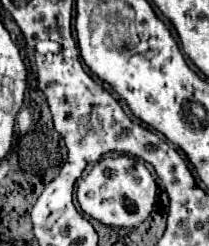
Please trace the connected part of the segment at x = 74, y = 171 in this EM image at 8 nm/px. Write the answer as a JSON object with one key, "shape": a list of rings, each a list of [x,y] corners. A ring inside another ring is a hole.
{"shape":[[[57,37],[57,43],[41,41],[35,49],[35,63],[37,63],[37,81],[39,89],[45,93],[47,103],[51,107],[55,129],[61,133],[63,143],[67,147],[67,161],[61,167],[61,173],[45,185],[43,193],[39,195],[37,203],[31,209],[33,219],[79,219],[79,211],[73,205],[73,187],[75,181],[81,177],[83,169],[89,163],[97,163],[101,155],[107,153],[107,145],[115,145],[119,133],[127,119],[131,119],[113,95],[99,83],[91,79],[89,73],[81,67],[77,45],[73,37]]]}

